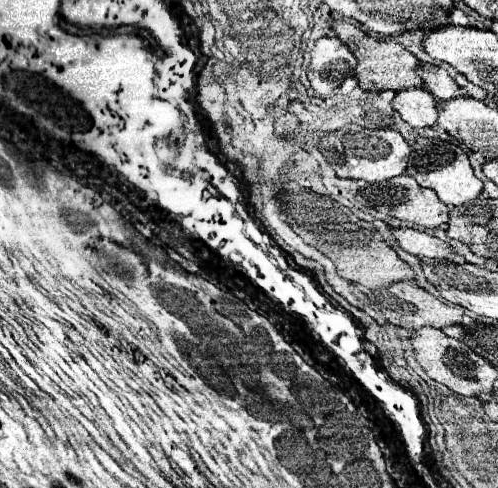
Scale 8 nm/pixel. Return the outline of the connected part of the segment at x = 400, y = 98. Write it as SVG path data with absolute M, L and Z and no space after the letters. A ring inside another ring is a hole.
M421 87L395 91L391 107L401 115L405 123L415 129L433 127L437 123L437 101L429 91Z

